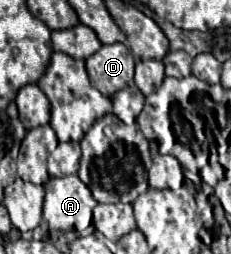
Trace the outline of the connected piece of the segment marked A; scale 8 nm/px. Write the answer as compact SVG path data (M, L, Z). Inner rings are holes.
M76 175L50 177L44 185L43 219L54 231L84 231L92 223L92 209L98 205L90 189Z

